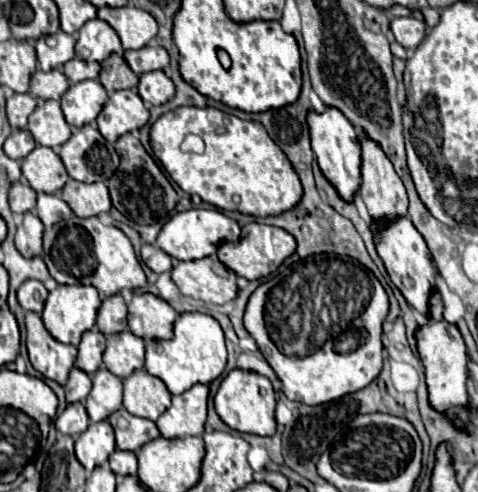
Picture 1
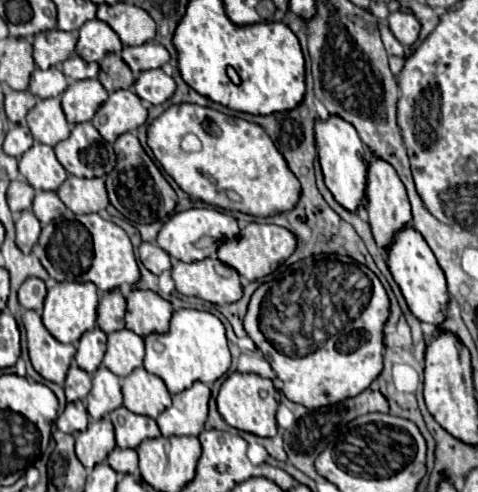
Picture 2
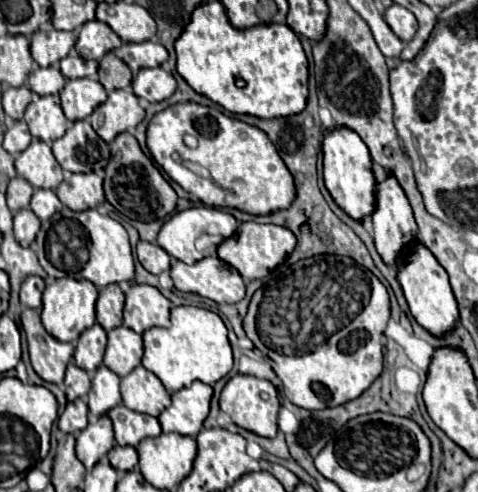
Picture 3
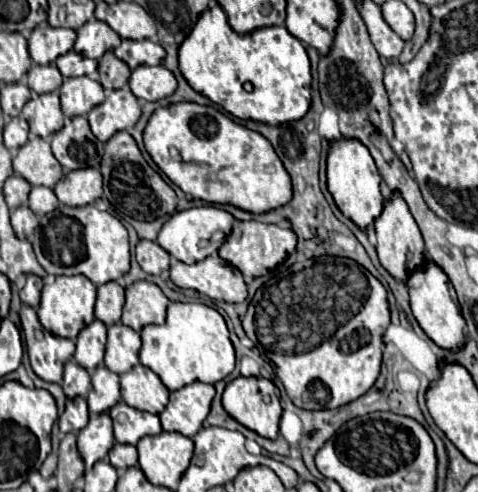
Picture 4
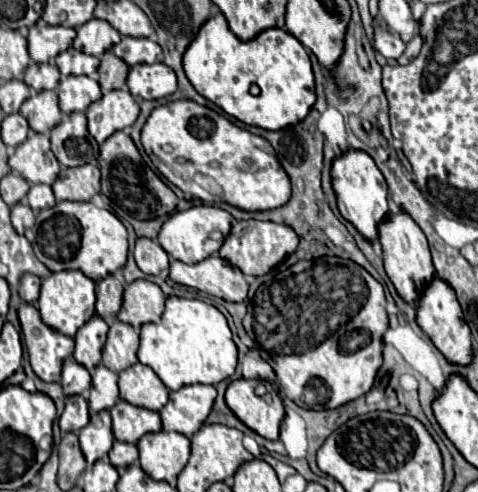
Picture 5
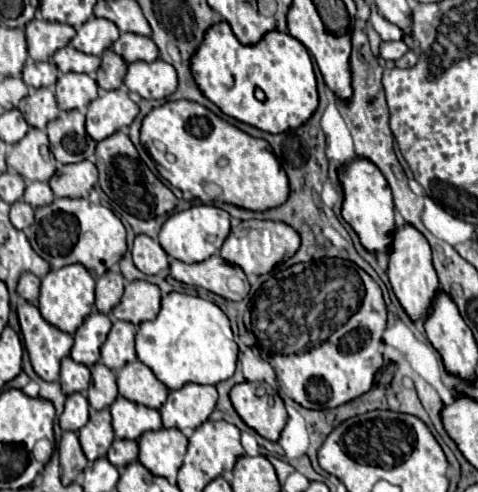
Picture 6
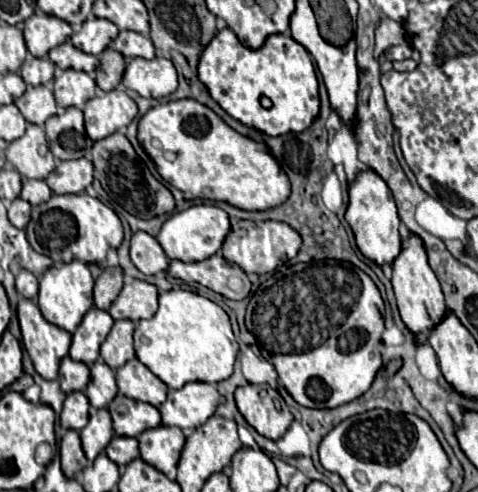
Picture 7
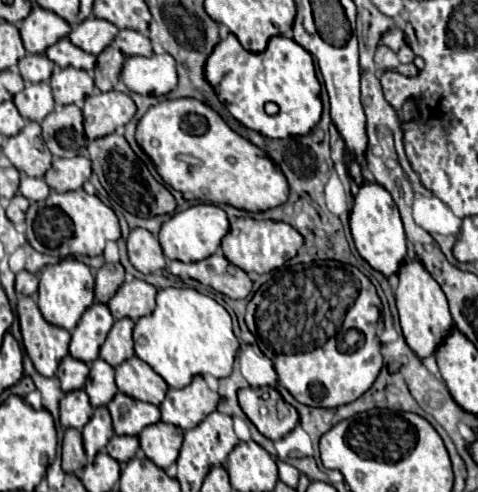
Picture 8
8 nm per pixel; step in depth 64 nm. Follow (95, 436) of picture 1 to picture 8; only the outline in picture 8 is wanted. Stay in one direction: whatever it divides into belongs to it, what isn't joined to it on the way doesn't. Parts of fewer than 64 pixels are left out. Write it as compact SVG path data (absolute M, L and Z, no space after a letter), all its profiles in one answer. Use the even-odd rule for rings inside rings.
M106 406L94 408L94 414L90 418L90 422L82 428L82 438L84 438L84 450L88 456L98 454L108 440L114 436L112 430L112 420L110 420L110 412Z

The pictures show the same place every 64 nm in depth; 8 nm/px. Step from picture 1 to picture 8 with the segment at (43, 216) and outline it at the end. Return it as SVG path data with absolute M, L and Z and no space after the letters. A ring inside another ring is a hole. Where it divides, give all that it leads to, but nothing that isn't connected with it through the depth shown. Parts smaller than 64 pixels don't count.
M20 176L20 194L26 196L28 200L44 200L44 196L50 194L48 184L42 178L32 178L32 176Z

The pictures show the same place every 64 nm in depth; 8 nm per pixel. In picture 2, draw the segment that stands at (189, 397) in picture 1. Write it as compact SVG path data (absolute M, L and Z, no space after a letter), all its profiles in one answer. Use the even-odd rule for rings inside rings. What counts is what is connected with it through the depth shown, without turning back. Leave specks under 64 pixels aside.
M194 382L190 388L172 396L172 406L158 418L158 428L164 436L198 436L208 416L210 388Z

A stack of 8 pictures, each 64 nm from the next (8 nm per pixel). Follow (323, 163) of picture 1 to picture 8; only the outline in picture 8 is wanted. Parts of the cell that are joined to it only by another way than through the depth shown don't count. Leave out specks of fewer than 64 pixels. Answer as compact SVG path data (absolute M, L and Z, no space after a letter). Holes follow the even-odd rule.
M362 184L354 196L354 208L350 212L350 230L358 254L382 276L394 276L406 258L406 232L400 220L400 212L392 196L380 184Z

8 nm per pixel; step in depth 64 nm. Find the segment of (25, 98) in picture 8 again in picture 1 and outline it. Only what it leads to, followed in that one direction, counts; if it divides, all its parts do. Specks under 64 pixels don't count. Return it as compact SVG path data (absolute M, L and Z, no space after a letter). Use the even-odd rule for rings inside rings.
M40 100L28 118L28 130L38 144L50 148L58 148L72 134L72 128L66 124L58 100Z

